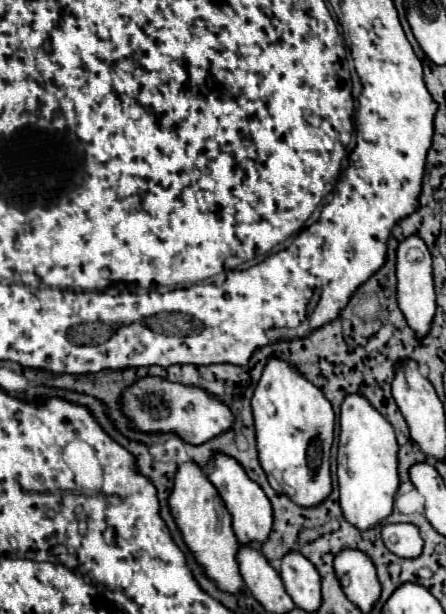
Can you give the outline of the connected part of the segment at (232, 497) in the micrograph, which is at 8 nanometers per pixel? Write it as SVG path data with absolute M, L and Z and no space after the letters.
M217 454L213 458L213 462L215 462L215 470L209 472L207 476L209 476L211 484L215 484L219 496L225 502L225 508L231 514L231 524L235 528L235 538L239 540L241 546L243 544L257 544L257 546L261 546L267 540L267 536L271 532L271 524L273 524L273 512L271 512L269 498L259 488L259 484L255 484L245 474L245 470L239 466L237 460L233 460L229 456L223 456L223 454Z

